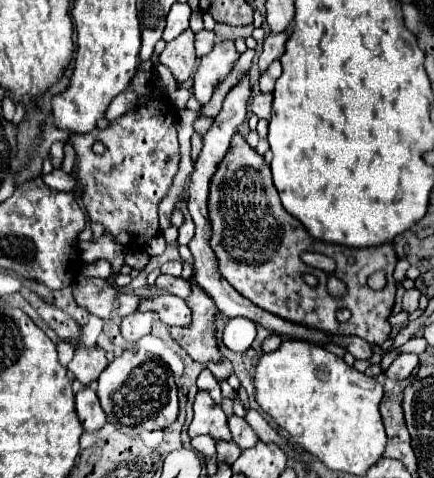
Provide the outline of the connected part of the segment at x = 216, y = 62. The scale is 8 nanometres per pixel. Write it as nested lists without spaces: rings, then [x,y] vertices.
[[[219,40],[215,48],[201,58],[201,64],[193,76],[193,94],[201,104],[207,104],[213,96],[213,88],[219,80],[223,80],[233,64],[237,62],[239,52],[235,50],[233,40]]]

